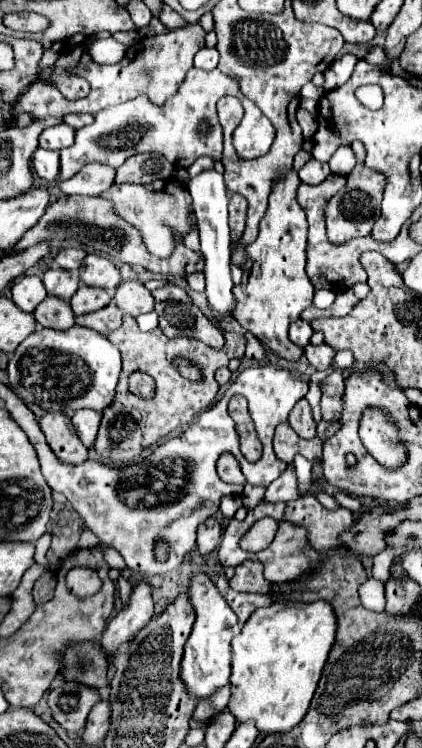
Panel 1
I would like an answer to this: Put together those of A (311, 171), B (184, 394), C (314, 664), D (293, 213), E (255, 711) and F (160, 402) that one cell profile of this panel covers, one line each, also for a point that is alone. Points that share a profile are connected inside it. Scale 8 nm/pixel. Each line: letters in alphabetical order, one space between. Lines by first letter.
A
B F
C E
D

